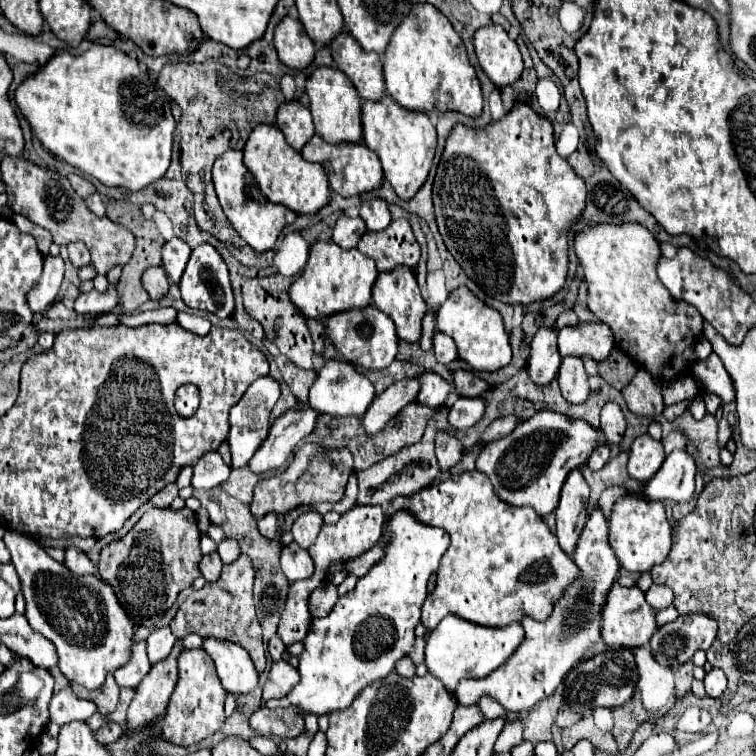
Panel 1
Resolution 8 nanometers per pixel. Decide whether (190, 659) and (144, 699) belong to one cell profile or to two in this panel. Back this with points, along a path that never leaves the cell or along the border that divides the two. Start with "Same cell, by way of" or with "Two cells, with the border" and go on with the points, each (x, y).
Two cells, with the border (162, 717), (162, 715), (165, 715), (169, 700), (175, 691), (175, 686), (177, 686), (179, 679), (178, 659), (184, 651)

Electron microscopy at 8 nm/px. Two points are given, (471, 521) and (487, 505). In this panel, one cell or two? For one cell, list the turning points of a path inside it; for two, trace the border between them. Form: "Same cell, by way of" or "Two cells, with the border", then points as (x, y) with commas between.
Same cell, by way of (481, 516)

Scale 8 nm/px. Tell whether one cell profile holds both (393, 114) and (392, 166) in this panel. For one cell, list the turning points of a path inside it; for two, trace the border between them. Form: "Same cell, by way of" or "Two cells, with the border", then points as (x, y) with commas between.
Same cell, by way of (404, 145), (396, 168)

